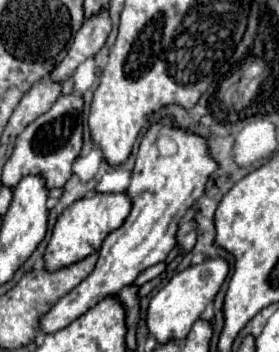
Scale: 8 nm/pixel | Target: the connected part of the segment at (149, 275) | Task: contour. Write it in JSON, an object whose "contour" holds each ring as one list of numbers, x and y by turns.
{"contour":[[161,262,158,263,155,266,152,266,146,270,144,270,138,278,134,281,134,284,136,284,138,287,141,287,146,282,152,280,153,278,159,276,161,273,163,273,166,269,166,263]]}

